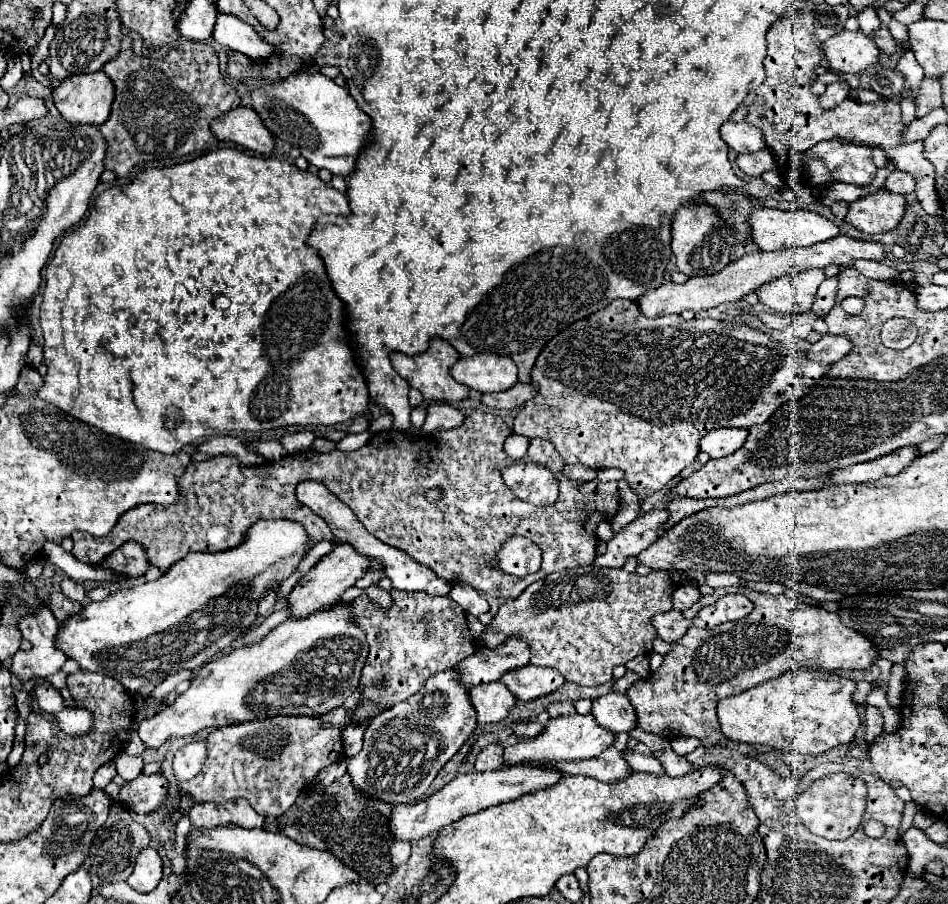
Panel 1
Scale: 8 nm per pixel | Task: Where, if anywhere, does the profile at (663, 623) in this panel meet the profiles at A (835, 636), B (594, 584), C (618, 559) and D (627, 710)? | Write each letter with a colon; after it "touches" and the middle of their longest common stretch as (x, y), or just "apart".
A: touches (682, 636)
B: touches (654, 616)
C: apart
D: apart

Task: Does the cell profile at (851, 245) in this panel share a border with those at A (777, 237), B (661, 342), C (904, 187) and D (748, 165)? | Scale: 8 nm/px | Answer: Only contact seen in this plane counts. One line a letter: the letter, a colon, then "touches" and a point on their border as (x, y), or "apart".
A: touches (798, 246)
B: touches (654, 316)
C: apart
D: apart

